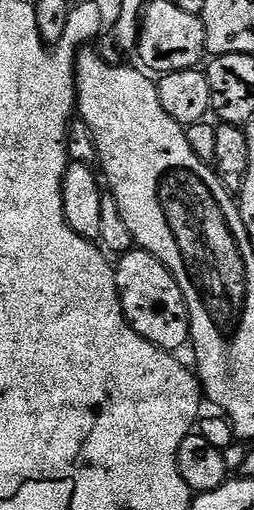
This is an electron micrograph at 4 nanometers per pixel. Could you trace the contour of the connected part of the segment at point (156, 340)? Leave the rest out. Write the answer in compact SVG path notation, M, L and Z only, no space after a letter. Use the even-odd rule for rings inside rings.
M133 248L124 254L115 263L114 269L118 296L128 326L160 350L180 352L176 350L183 346L185 349L192 336L190 316L186 300L182 296L182 288L178 288L170 271L154 256L139 248Z

